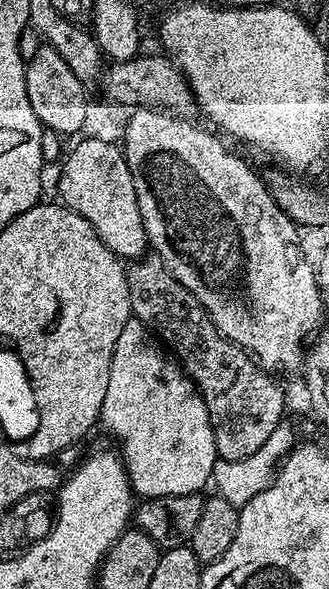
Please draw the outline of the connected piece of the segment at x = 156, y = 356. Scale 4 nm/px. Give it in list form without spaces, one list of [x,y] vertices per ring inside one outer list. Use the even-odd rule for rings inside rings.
[[[135,316],[129,318],[126,328],[118,335],[118,344],[114,344],[110,384],[106,384],[106,400],[102,400],[99,425],[116,437],[128,483],[141,499],[200,494],[203,486],[209,485],[217,457],[212,421],[204,398],[195,382],[165,353],[152,331]]]

